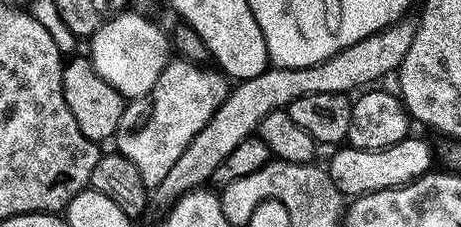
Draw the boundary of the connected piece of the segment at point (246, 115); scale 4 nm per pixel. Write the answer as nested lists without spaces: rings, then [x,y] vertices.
[[[400,19],[388,25],[386,29],[381,29],[377,33],[371,33],[365,39],[353,43],[348,49],[343,49],[337,55],[333,55],[316,65],[310,65],[309,67],[285,67],[284,69],[269,67],[265,71],[261,71],[261,75],[253,75],[253,79],[245,79],[238,82],[228,92],[227,98],[221,103],[221,107],[217,107],[217,111],[213,113],[209,123],[197,133],[193,143],[189,143],[189,147],[185,147],[185,151],[181,151],[181,159],[177,159],[177,163],[173,163],[173,167],[169,167],[169,175],[165,175],[165,179],[161,179],[161,183],[150,190],[150,208],[152,210],[160,209],[160,211],[166,211],[176,201],[181,200],[186,193],[190,193],[192,189],[200,188],[207,181],[210,182],[214,178],[217,167],[221,167],[221,163],[225,163],[225,159],[229,159],[229,154],[233,151],[233,147],[237,147],[237,143],[241,143],[247,137],[252,136],[258,130],[262,120],[270,112],[275,112],[278,109],[286,110],[287,106],[293,103],[293,99],[301,99],[301,95],[333,93],[351,95],[364,87],[371,87],[376,83],[382,82],[379,80],[386,73],[394,74],[398,70],[399,64],[405,59],[405,51],[409,51],[409,43],[413,43],[416,22],[407,20]]]

